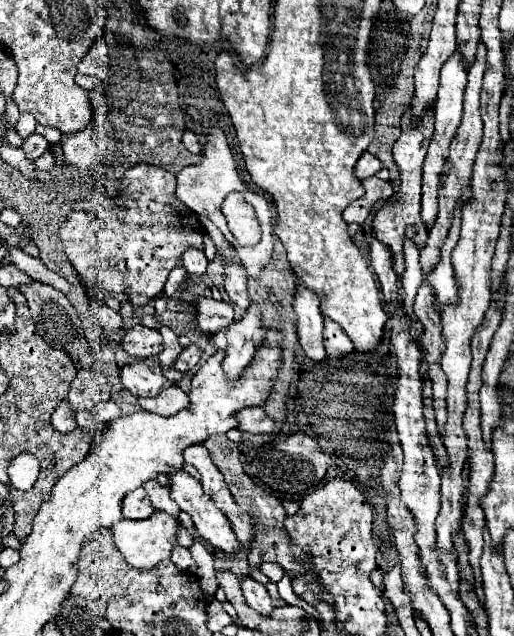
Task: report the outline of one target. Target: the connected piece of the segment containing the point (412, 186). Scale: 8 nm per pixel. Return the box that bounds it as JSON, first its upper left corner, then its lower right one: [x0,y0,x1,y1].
[372,111,434,279]

